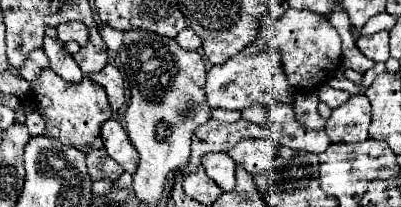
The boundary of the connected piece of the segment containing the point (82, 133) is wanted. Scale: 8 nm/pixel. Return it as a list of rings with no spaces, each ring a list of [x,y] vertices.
[[[42,69],[38,77],[30,81],[30,87],[32,87],[30,95],[36,101],[36,109],[46,123],[44,135],[54,137],[60,143],[66,143],[70,147],[76,147],[78,151],[84,151],[88,175],[92,181],[98,179],[116,181],[122,175],[122,167],[118,167],[118,163],[114,163],[114,159],[106,155],[104,143],[100,139],[100,123],[112,117],[106,91],[98,83],[90,81],[88,77],[84,77],[80,83],[66,83],[50,69]]]

